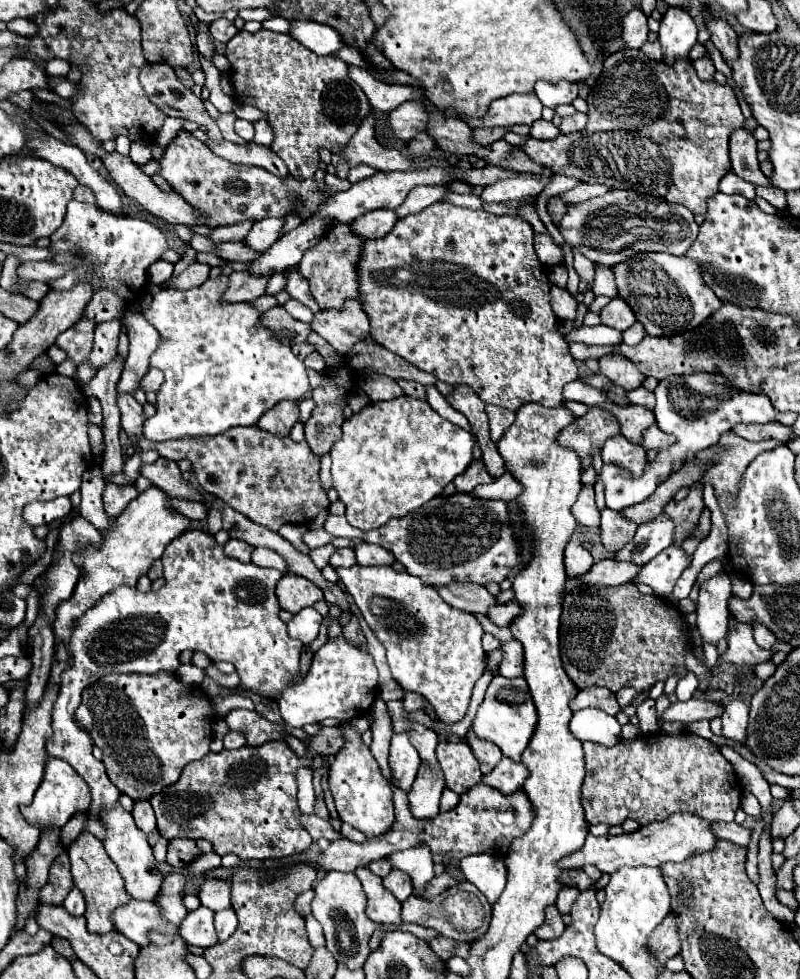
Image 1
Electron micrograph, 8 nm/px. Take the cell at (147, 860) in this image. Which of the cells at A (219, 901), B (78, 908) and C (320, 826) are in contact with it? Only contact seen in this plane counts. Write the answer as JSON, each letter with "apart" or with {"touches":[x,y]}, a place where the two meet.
{"A":"apart","B":"apart","C":"apart"}

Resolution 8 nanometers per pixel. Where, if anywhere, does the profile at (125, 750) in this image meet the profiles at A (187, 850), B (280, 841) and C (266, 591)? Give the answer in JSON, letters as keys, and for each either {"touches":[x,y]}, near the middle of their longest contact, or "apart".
{"A":"apart","B":{"touches":[180,775]},"C":{"touches":[100,678]}}

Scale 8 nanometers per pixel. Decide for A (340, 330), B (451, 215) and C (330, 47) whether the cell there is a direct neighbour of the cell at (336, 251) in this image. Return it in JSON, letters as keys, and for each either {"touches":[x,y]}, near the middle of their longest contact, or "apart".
{"A":{"touches":[343,304]},"B":{"touches":[356,271]},"C":"apart"}

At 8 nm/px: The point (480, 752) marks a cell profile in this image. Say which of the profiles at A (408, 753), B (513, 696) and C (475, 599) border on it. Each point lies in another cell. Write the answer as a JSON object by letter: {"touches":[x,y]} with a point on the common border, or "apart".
{"A":"apart","B":{"touches":[487,740]},"C":"apart"}

